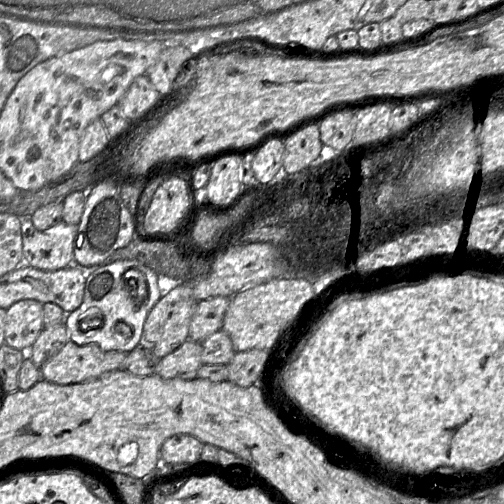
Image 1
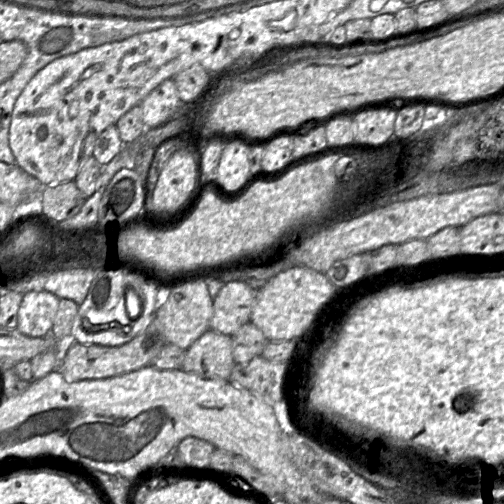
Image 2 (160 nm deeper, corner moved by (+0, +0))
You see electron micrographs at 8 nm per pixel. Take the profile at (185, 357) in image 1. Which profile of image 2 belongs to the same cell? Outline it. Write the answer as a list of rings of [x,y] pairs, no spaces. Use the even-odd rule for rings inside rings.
[[[209,329],[186,350],[182,369],[206,379],[230,381],[235,364],[232,337]]]

